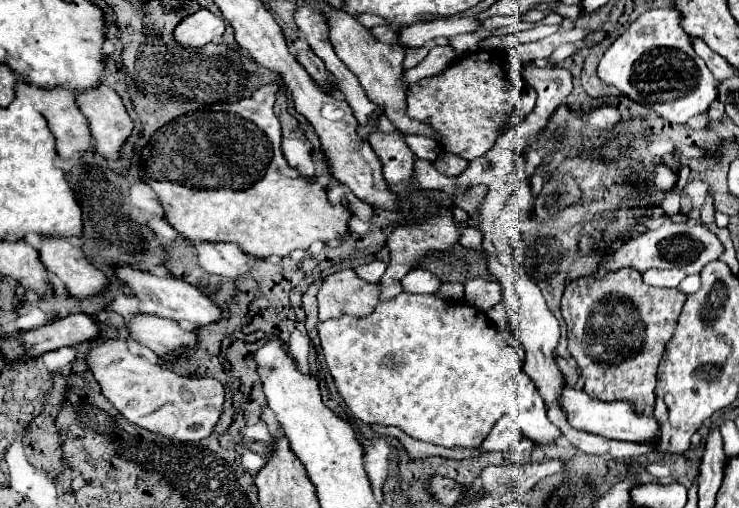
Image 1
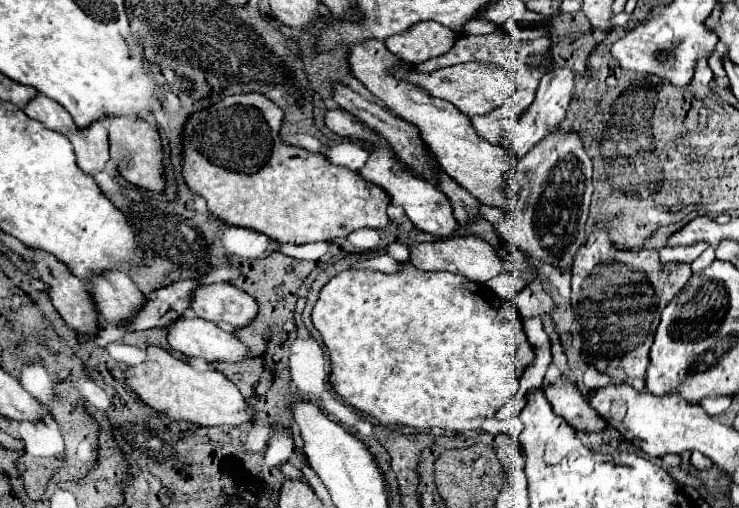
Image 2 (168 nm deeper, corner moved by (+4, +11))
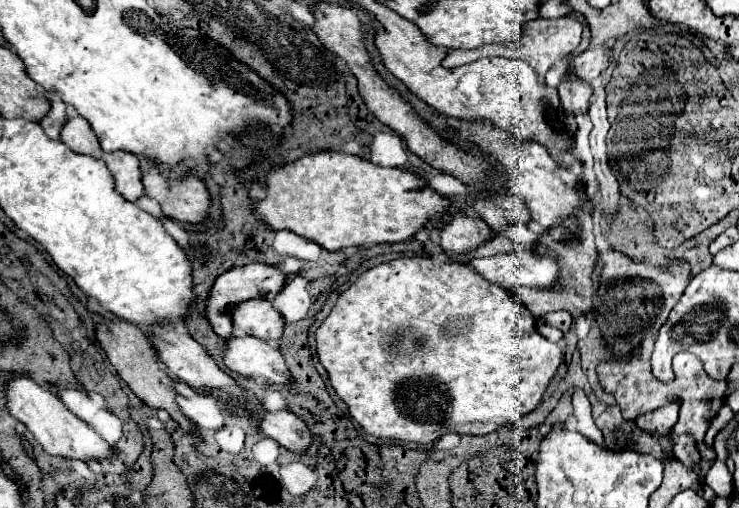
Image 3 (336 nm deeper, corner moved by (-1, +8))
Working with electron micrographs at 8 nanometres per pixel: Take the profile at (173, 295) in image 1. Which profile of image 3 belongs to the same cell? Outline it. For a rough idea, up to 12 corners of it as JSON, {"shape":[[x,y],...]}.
{"shape":[[266,299],[238,303],[234,329],[278,341],[284,319]]}

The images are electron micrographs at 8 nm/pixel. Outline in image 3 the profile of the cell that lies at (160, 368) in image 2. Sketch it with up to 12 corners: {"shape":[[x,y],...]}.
{"shape":[[286,409],[258,419],[264,435],[292,453],[306,453],[312,433]]}

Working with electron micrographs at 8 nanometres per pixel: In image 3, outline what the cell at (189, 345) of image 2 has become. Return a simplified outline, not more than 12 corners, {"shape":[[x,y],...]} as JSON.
{"shape":[[228,339],[224,365],[238,375],[290,385],[278,345]]}

